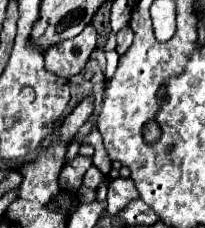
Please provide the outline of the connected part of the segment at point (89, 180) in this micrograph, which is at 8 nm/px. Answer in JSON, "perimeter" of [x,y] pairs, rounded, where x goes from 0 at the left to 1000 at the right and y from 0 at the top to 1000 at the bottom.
{"perimeter":[[[449,724],[405,776],[405,811],[439,829],[478,829],[507,803],[507,759]]]}

